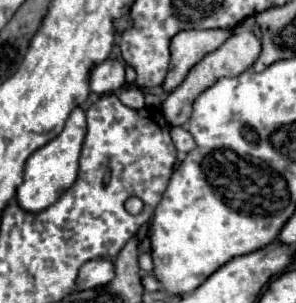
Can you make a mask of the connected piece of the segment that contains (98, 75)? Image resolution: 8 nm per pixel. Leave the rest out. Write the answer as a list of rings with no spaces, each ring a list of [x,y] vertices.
[[[105,60],[91,72],[91,90],[99,96],[125,86],[125,68],[117,60]]]

